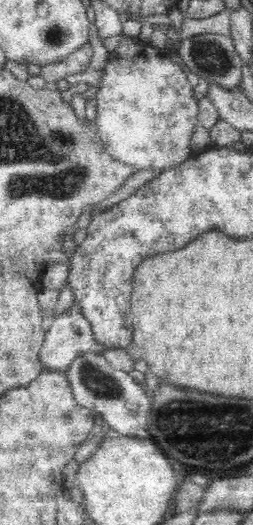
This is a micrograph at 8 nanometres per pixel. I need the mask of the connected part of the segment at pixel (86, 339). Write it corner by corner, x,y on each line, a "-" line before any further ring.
73,304
72,309
59,315
46,332
40,361
46,370
67,372
77,356
91,351
93,343
89,321

